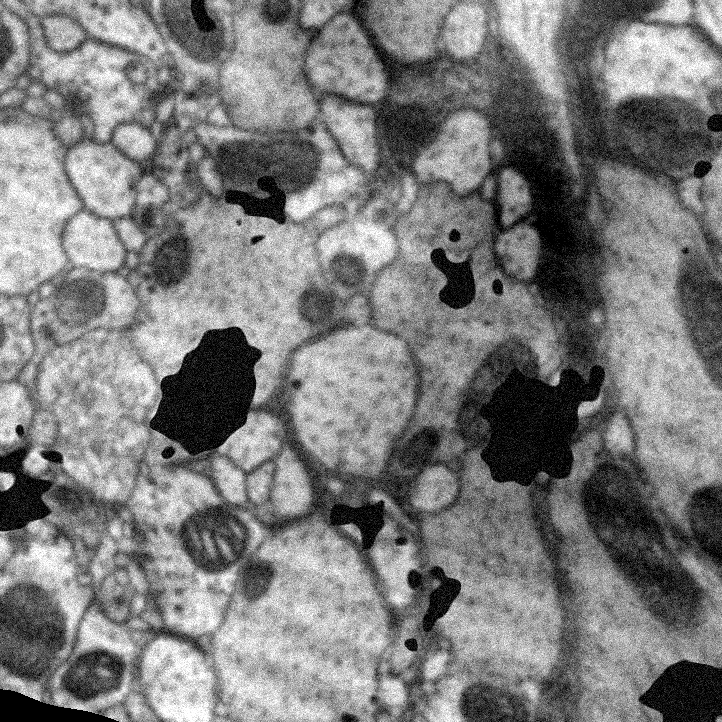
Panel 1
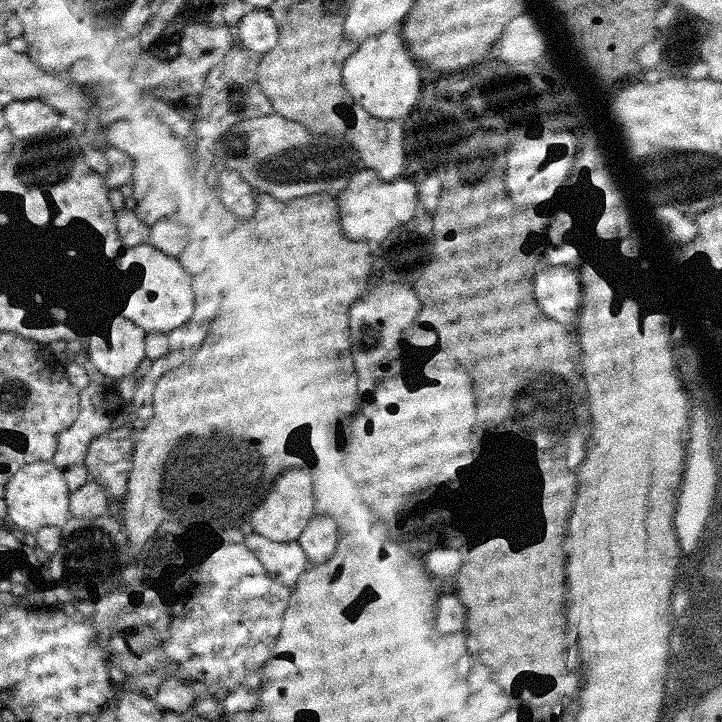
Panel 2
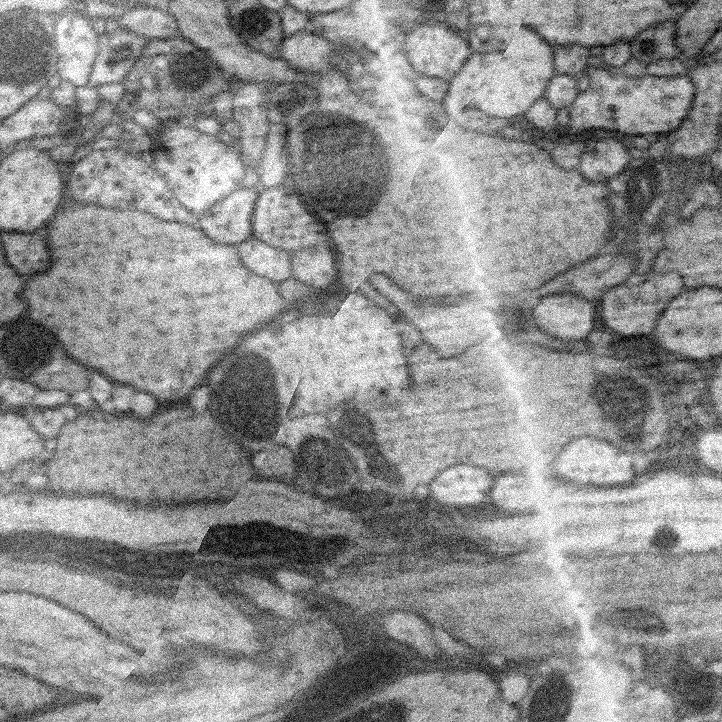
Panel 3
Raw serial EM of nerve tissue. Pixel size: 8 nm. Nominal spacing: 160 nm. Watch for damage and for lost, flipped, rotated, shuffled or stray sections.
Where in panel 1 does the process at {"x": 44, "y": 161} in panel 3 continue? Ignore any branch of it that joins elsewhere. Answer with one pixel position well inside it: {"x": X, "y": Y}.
{"x": 173, "y": 679}

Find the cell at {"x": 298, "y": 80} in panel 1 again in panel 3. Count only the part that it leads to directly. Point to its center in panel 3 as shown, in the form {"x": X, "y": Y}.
{"x": 709, "y": 250}

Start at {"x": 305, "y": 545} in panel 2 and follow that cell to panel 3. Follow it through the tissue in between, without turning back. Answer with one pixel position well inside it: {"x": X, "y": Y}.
{"x": 274, "y": 264}

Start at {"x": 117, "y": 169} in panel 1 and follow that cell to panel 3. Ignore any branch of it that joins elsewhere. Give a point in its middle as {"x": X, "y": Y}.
{"x": 507, "y": 72}

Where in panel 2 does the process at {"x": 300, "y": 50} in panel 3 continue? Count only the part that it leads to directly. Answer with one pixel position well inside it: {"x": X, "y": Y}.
{"x": 90, "y": 501}

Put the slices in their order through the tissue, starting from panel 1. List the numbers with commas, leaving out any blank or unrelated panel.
1, 2, 3

